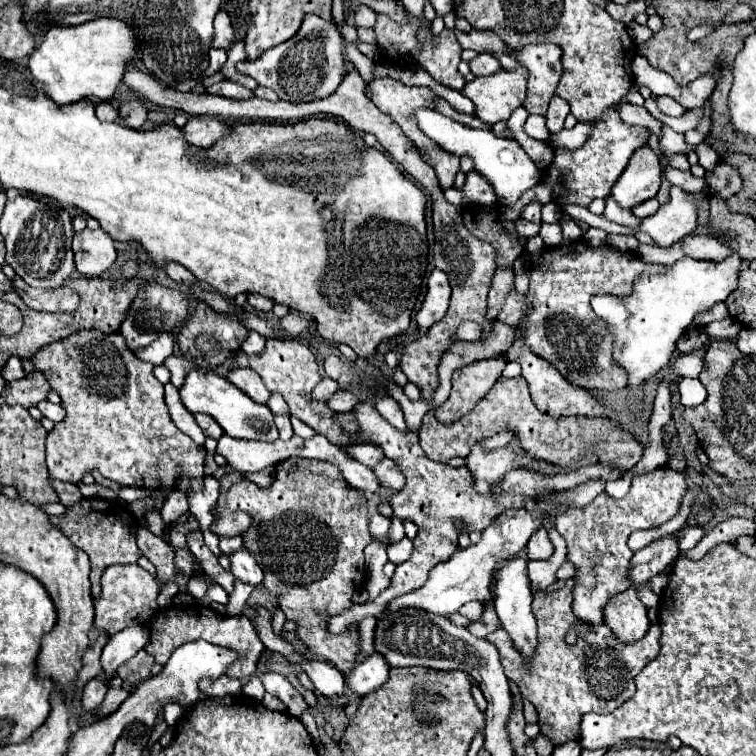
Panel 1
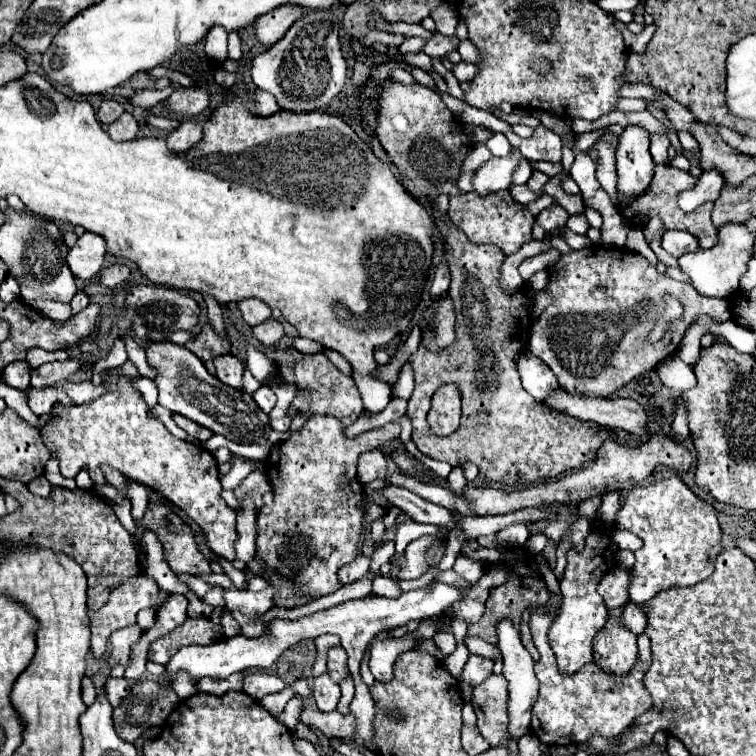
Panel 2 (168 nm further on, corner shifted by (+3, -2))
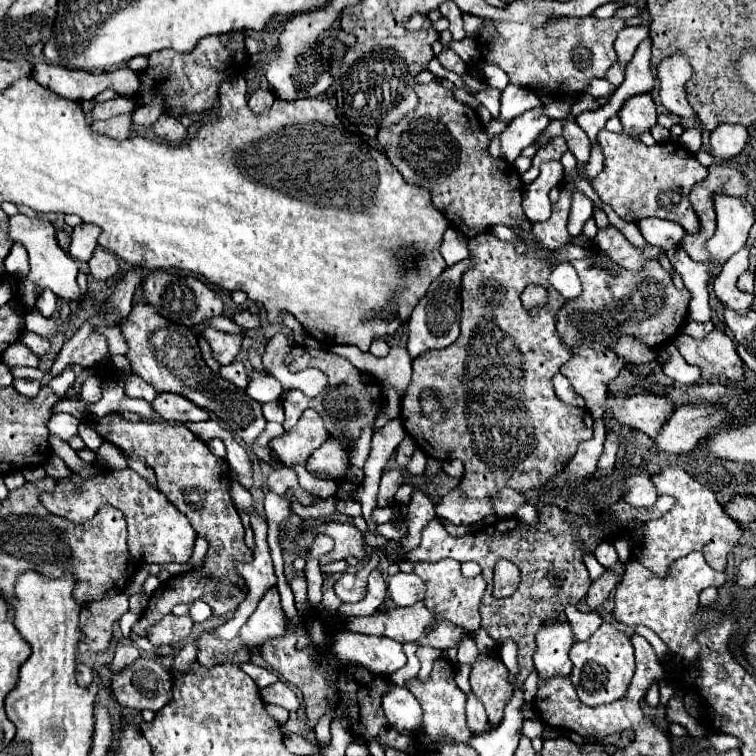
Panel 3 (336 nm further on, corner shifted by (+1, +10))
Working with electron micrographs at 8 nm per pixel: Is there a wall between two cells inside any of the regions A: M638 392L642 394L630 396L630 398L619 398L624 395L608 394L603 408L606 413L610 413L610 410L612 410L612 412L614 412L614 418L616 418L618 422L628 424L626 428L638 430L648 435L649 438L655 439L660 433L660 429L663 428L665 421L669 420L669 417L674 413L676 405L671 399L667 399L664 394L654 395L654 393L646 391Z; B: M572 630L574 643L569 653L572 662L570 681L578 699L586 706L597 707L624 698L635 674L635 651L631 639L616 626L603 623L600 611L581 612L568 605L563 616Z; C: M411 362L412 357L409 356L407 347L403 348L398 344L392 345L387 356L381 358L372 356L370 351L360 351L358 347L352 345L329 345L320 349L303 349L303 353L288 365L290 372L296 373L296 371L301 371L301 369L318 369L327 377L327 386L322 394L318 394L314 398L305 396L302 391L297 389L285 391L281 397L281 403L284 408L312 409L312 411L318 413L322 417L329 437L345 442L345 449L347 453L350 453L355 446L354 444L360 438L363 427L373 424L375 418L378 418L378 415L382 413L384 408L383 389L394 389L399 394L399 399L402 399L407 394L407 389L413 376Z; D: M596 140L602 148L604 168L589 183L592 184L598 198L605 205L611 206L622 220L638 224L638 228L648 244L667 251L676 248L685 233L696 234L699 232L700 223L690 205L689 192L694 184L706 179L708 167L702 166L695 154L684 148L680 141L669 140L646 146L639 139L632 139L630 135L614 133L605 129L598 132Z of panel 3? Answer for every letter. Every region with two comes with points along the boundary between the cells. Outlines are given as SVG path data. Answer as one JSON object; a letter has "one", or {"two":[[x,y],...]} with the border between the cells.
{"A":"one","B":{"two":[[603,623],[586,639],[575,643]]},"C":{"two":[[325,348],[342,355],[361,371],[371,374],[384,387]]},"D":{"two":[[637,223],[644,217],[654,216],[675,221],[685,232]]}}

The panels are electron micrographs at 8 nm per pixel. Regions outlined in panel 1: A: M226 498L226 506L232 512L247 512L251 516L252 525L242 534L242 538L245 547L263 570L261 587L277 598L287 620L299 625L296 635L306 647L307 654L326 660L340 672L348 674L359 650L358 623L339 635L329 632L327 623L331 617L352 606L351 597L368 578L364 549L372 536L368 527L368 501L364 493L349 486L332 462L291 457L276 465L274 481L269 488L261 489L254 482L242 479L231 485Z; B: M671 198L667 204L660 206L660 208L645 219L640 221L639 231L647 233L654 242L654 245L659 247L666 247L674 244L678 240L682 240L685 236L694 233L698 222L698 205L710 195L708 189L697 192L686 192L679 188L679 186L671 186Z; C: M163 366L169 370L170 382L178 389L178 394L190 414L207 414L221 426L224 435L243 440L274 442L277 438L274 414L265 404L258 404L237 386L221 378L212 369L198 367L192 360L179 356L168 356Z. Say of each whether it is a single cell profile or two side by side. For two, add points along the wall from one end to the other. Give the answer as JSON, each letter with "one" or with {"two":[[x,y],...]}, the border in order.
{"A":"one","B":"one","C":{"two":[[196,367],[192,368],[184,376],[178,388]]}}

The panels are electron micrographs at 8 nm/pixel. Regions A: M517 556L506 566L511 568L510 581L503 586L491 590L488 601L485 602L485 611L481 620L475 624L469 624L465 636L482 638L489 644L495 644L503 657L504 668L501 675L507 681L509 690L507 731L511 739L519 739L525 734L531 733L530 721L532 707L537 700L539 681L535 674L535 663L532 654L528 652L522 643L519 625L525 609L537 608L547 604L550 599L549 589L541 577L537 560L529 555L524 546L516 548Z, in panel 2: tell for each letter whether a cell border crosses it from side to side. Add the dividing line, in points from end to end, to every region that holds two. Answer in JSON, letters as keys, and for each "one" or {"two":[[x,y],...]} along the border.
{"A":{"two":[[518,625],[504,617],[496,625],[497,644]]}}

